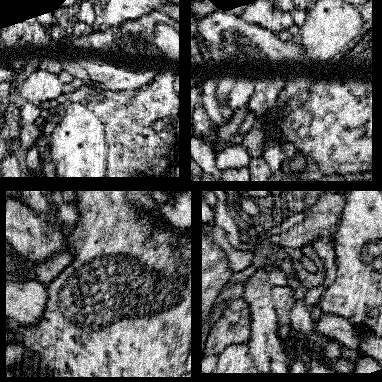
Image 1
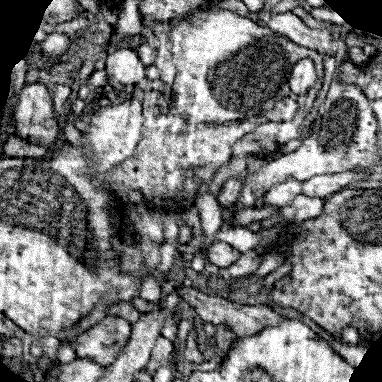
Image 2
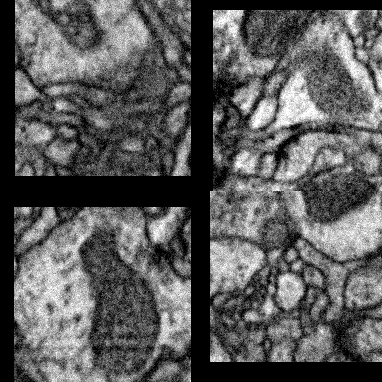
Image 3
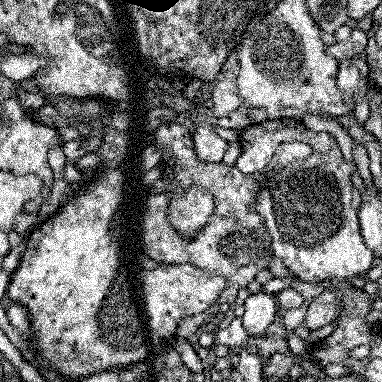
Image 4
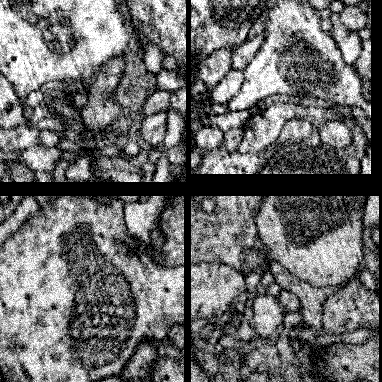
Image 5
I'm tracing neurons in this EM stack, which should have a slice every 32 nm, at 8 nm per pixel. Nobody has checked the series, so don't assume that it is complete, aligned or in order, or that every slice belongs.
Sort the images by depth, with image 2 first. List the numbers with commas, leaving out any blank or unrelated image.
2, 1, 5, 3, 4

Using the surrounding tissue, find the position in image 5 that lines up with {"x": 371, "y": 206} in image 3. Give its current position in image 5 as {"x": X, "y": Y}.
{"x": 348, "y": 232}

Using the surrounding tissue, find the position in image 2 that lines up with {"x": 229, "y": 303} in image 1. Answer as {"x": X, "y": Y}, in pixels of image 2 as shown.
{"x": 119, "y": 321}

